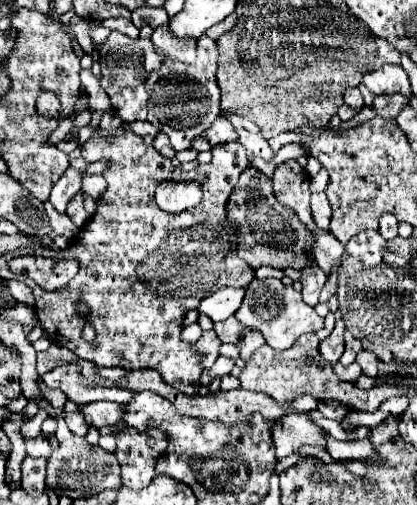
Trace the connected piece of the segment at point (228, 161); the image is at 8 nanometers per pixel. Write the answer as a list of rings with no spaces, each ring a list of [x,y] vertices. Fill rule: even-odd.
[[[118,129],[114,139],[110,141],[108,135],[100,135],[100,131],[94,131],[90,141],[84,147],[84,159],[98,161],[108,159],[110,167],[104,171],[104,177],[108,181],[106,193],[98,199],[96,215],[90,223],[86,223],[78,235],[72,239],[72,243],[62,251],[64,257],[74,257],[80,261],[78,275],[62,289],[62,291],[44,291],[44,288],[36,285],[34,297],[36,297],[36,315],[46,337],[62,347],[68,347],[74,355],[80,359],[90,359],[100,367],[122,367],[122,369],[156,369],[162,379],[172,385],[174,389],[186,393],[186,395],[198,395],[200,389],[200,355],[190,349],[188,343],[182,343],[182,317],[186,311],[198,307],[198,301],[202,297],[208,297],[210,293],[218,291],[224,285],[230,287],[244,287],[252,281],[254,269],[246,265],[246,261],[236,257],[236,231],[226,223],[226,203],[240,173],[248,167],[246,149],[242,143],[222,143],[213,146],[212,161],[200,164],[192,172],[182,172],[177,175],[177,168],[171,160],[160,155],[156,149],[146,147],[142,137],[134,135],[132,131]],[[192,173],[194,177],[202,176],[203,197],[193,213],[187,213],[187,219],[180,215],[170,215],[162,211],[154,201],[154,189],[162,181],[175,176],[175,180],[185,180],[184,176]],[[78,299],[88,301],[92,313],[90,323],[96,331],[94,343],[82,341],[82,329],[84,321],[76,317],[74,303]]]

